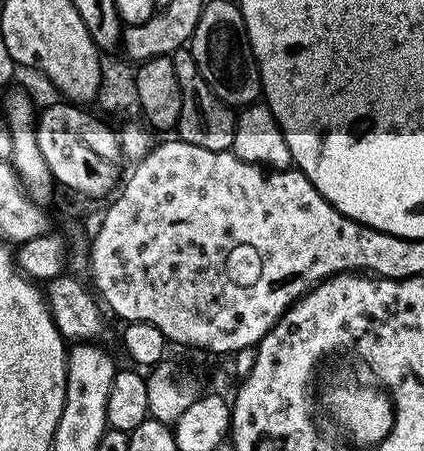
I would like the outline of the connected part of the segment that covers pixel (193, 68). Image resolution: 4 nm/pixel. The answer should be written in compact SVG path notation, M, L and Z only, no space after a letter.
M188 48L178 49L176 53L172 54L172 58L175 79L179 83L179 95L181 96L176 136L187 143L195 143L195 147L207 147L207 151L224 153L232 150L237 130L234 110L217 98L215 91L211 91L207 79L203 79L193 54Z

